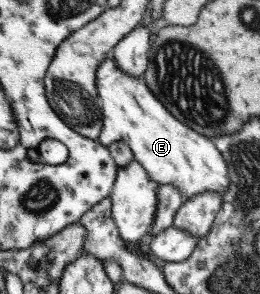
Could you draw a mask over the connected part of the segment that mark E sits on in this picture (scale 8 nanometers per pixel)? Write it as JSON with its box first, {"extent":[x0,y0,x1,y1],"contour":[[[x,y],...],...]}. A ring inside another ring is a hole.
{"extent":[94,56,229,200],"contour":[[[111,56],[102,59],[102,63],[96,68],[94,76],[96,76],[94,85],[98,94],[103,122],[96,140],[99,145],[107,148],[114,141],[125,142],[132,151],[134,160],[145,169],[148,178],[154,184],[158,186],[170,185],[182,195],[184,200],[204,192],[216,192],[220,198],[224,195],[229,187],[226,162],[218,149],[215,149],[211,139],[198,135],[188,126],[184,126],[172,117],[161,101],[158,101],[158,98],[150,93],[146,83],[140,81],[138,77],[122,73]]]}

